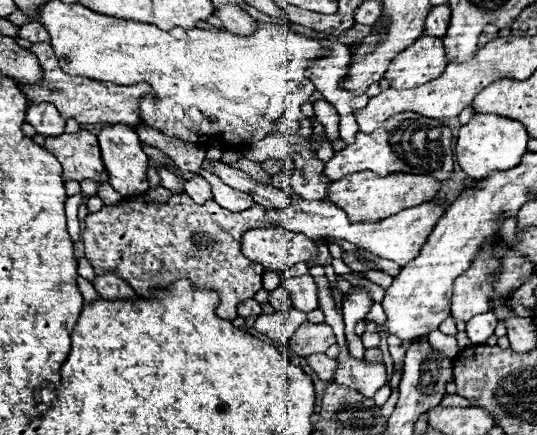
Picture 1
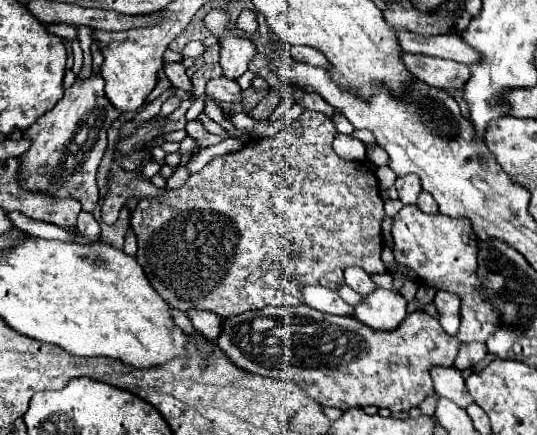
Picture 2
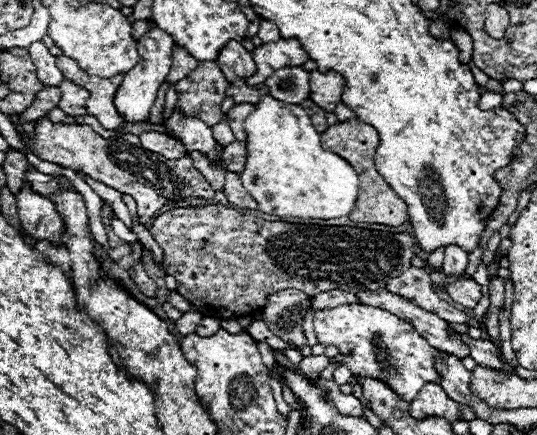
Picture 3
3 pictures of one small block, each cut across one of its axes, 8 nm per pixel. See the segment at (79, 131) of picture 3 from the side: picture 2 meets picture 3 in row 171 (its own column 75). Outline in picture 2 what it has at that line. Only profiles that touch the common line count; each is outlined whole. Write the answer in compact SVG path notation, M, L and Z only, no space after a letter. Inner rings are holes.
M92 72L90 78L80 78L80 74L76 74L76 82L64 90L64 98L24 132L24 138L32 138L32 146L20 156L22 186L52 196L76 198L84 210L92 212L100 200L96 168L106 150L106 132L118 116L120 112L110 106L104 94L102 76Z

